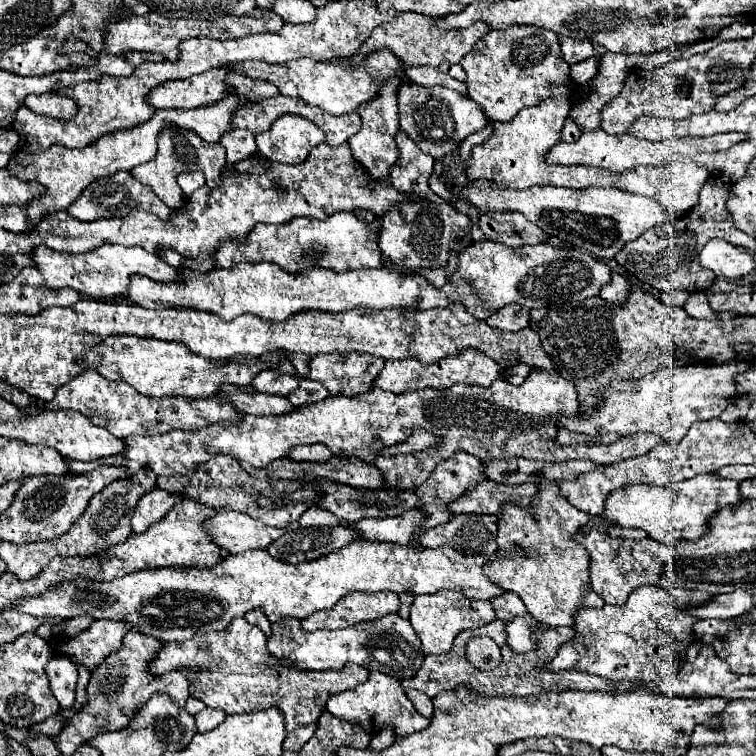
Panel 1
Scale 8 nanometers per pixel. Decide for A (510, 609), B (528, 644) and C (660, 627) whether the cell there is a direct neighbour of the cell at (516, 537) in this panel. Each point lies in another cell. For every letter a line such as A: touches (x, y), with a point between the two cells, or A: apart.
A: touches (519, 598)
B: touches (538, 620)
C: touches (585, 607)

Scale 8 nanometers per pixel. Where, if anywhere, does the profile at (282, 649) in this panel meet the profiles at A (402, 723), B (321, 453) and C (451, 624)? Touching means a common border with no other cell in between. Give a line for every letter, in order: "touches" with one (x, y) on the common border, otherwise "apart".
A: touches (386, 674)
B: apart
C: touches (417, 636)

